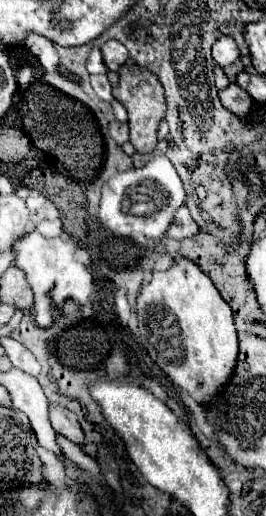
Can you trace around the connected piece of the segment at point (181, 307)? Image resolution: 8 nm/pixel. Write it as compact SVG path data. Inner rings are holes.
M180 258L166 272L154 270L150 282L136 296L136 316L140 344L172 382L184 388L198 404L214 400L234 370L238 338L232 308L206 272L188 258Z

